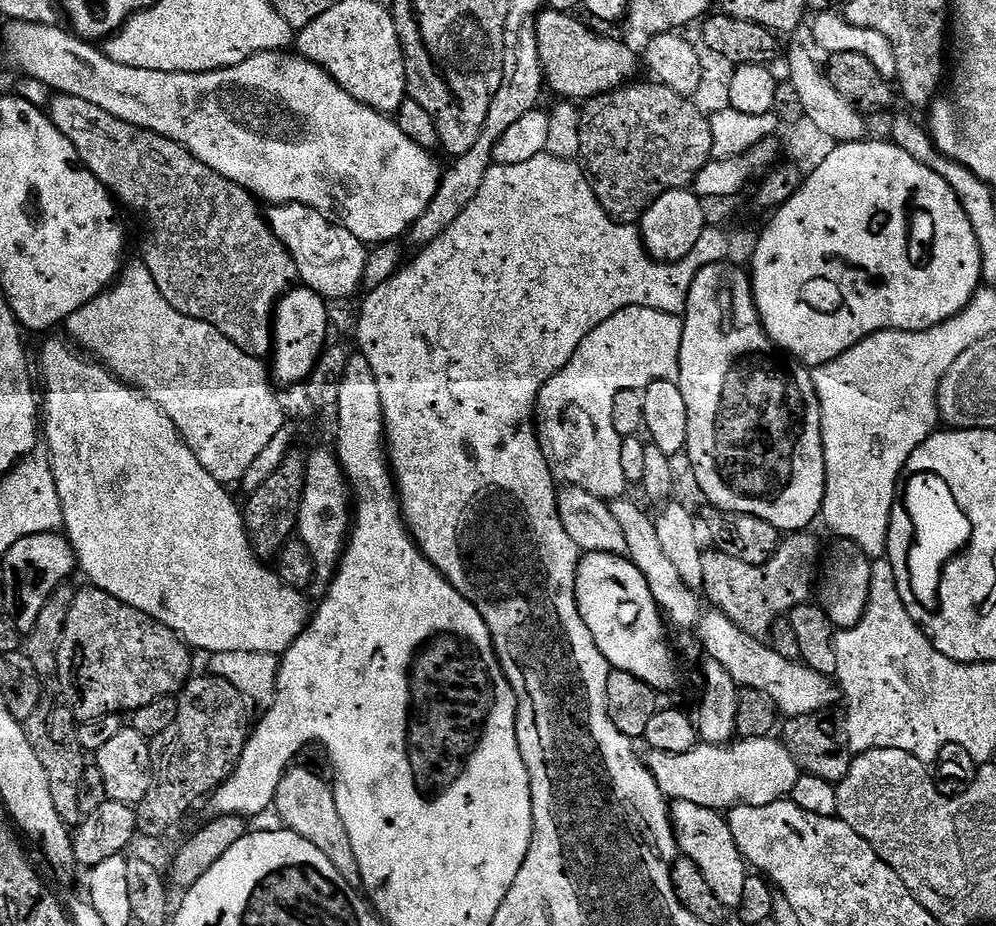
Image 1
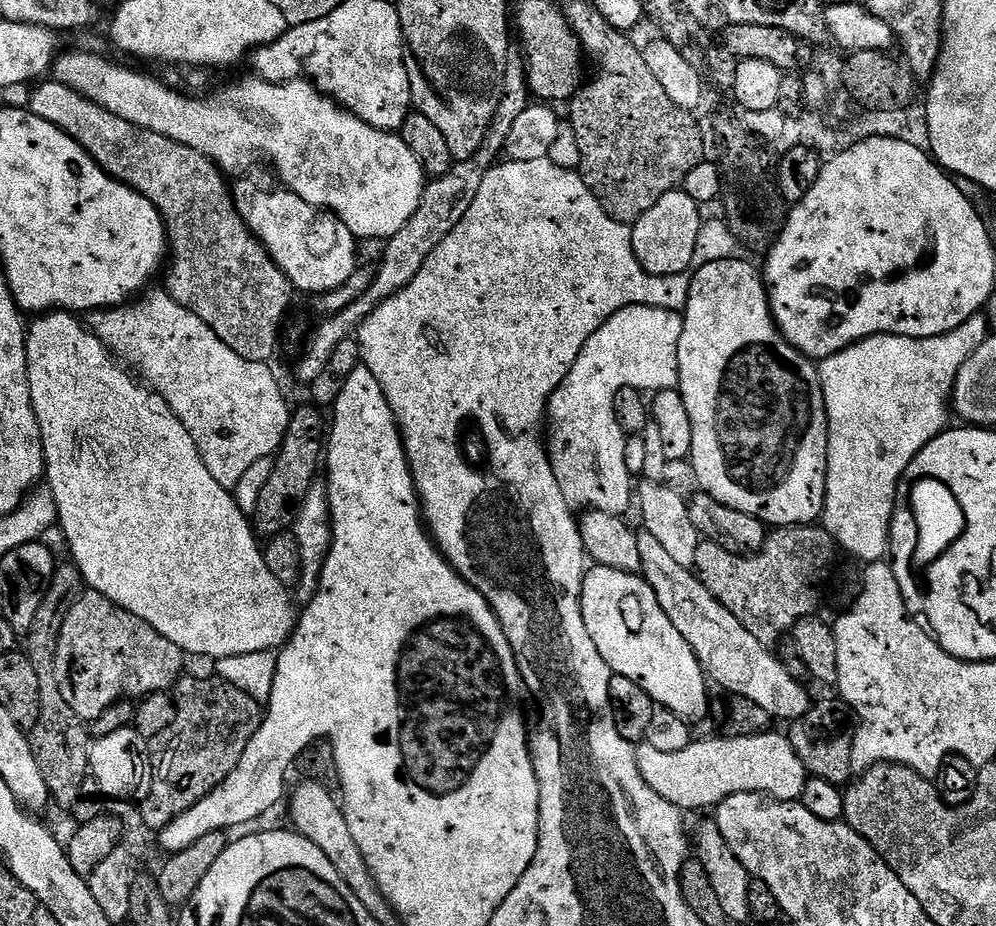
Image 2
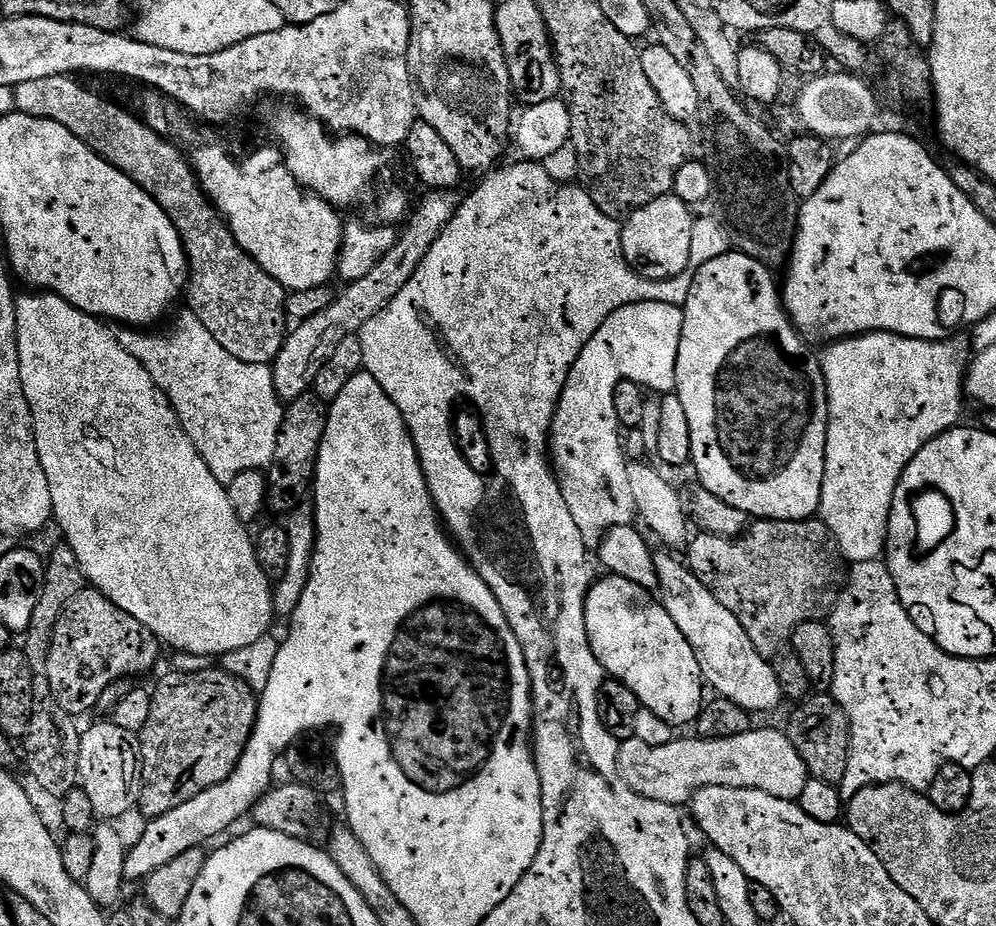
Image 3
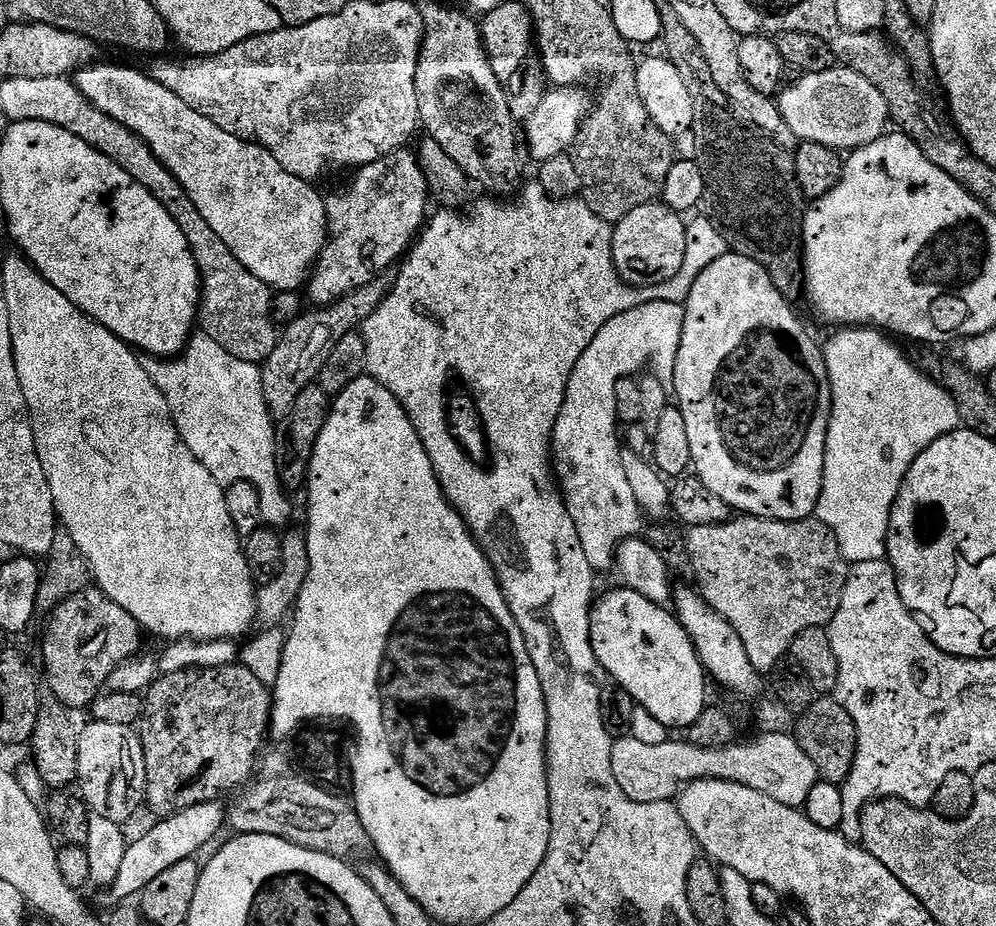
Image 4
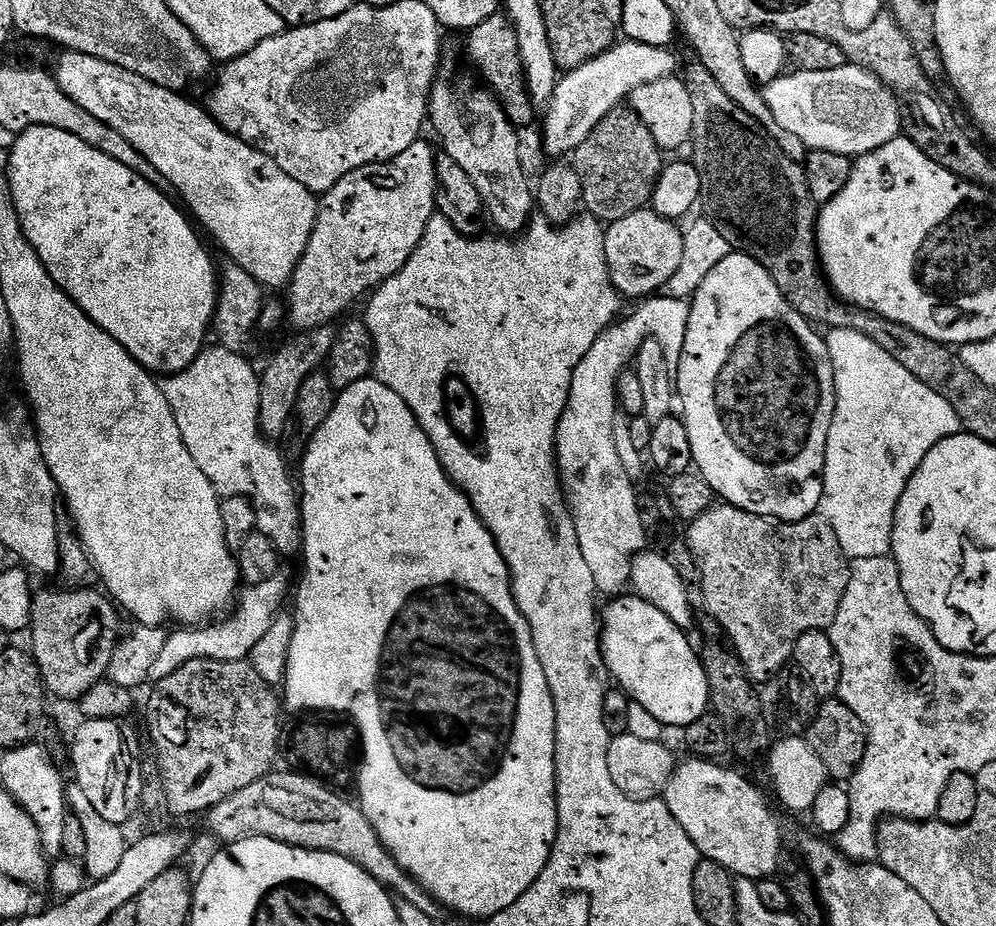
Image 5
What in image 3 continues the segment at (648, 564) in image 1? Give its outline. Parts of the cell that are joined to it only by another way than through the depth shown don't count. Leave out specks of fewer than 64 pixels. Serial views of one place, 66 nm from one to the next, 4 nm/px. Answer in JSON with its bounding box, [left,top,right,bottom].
[654,550,785,714]

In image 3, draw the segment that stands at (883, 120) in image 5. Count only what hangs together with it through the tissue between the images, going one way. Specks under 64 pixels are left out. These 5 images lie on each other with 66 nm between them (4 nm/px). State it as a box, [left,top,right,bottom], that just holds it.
[794,70,882,142]

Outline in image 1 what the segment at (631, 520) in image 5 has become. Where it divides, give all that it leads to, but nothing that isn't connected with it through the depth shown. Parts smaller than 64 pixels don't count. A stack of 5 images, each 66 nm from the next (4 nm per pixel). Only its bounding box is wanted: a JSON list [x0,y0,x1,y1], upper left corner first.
[534,306,684,500]

